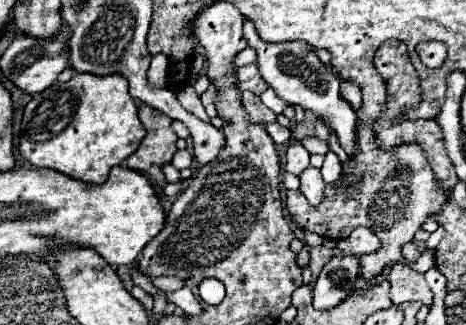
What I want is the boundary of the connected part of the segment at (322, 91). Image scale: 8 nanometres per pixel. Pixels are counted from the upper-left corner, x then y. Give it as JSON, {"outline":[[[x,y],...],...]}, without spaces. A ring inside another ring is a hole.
{"outline":[[[246,20],[244,24],[244,36],[248,40],[248,46],[258,52],[256,64],[260,66],[260,74],[270,84],[270,88],[274,88],[276,94],[280,94],[280,98],[284,98],[288,104],[298,104],[304,110],[312,110],[318,118],[322,118],[328,124],[328,128],[332,128],[338,134],[342,148],[348,154],[352,154],[356,140],[356,112],[344,98],[340,98],[338,76],[318,60],[318,56],[306,42],[264,42],[250,20]]]}

